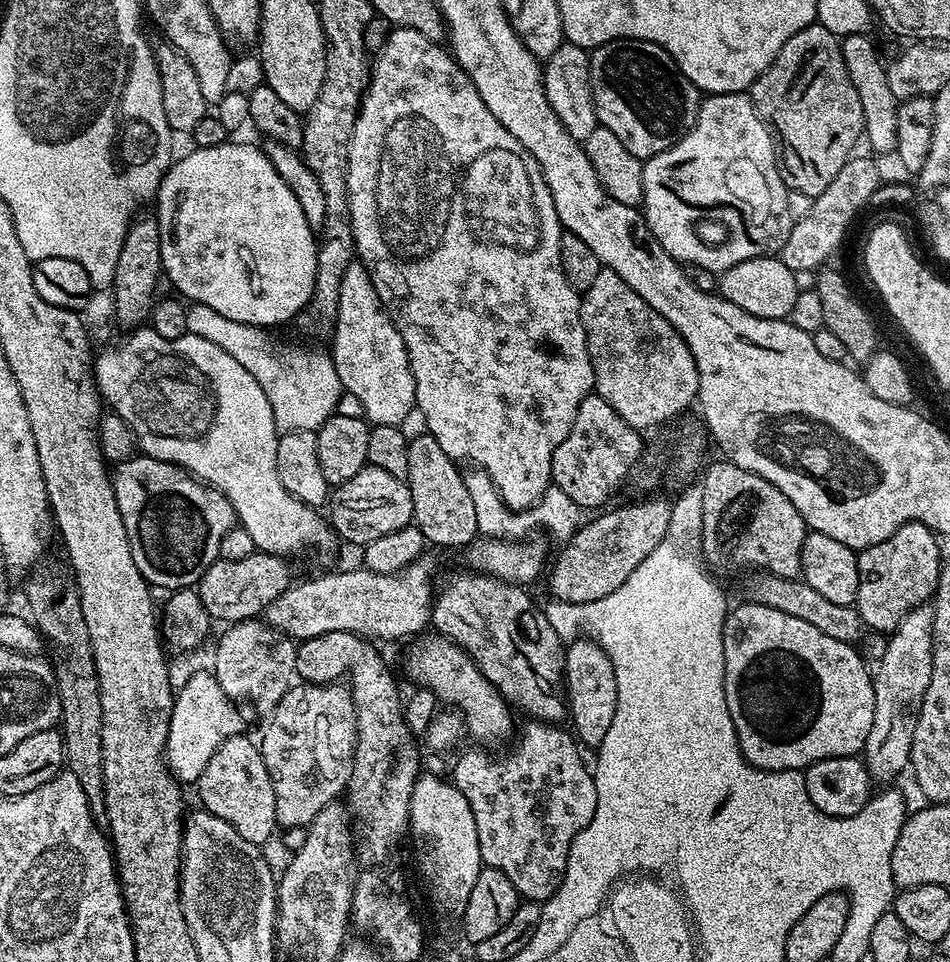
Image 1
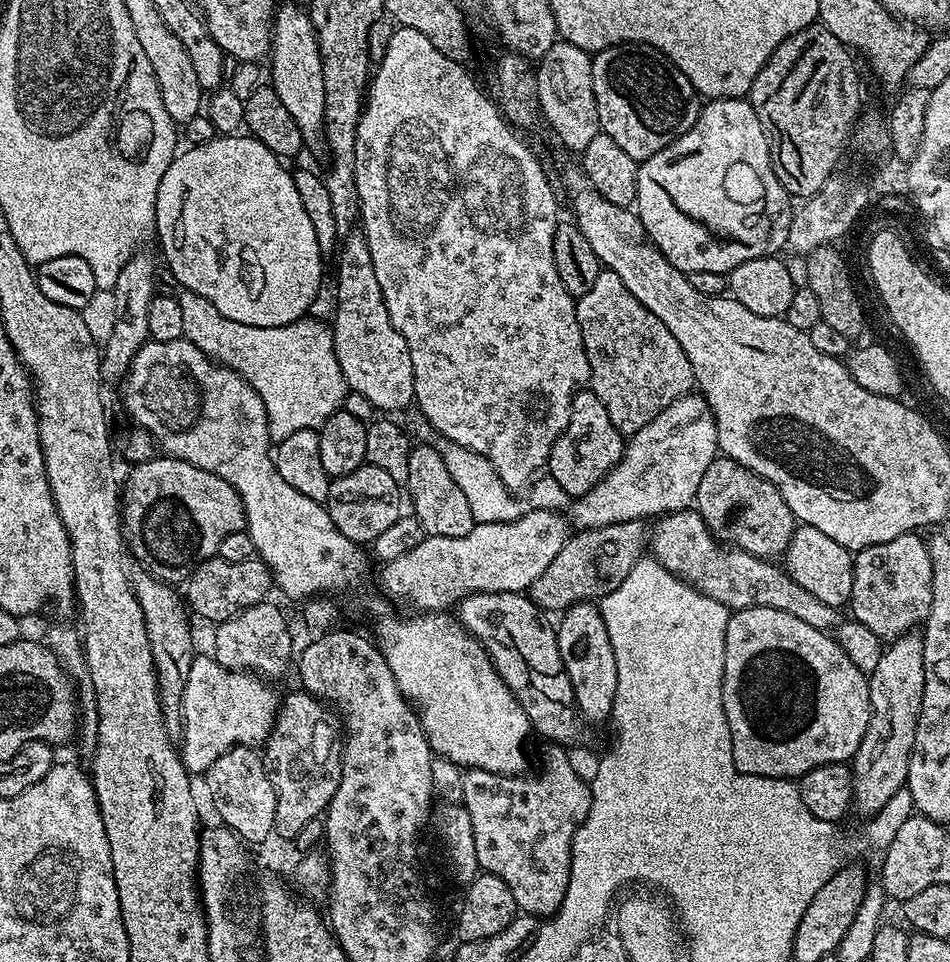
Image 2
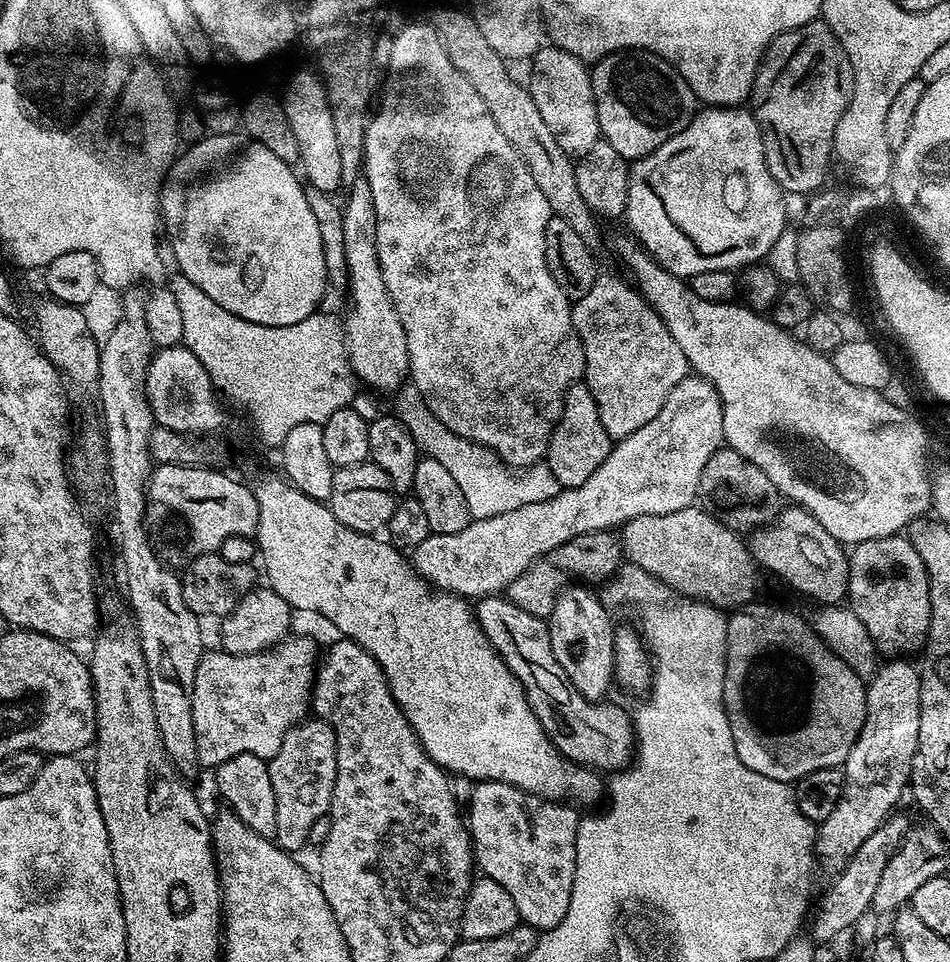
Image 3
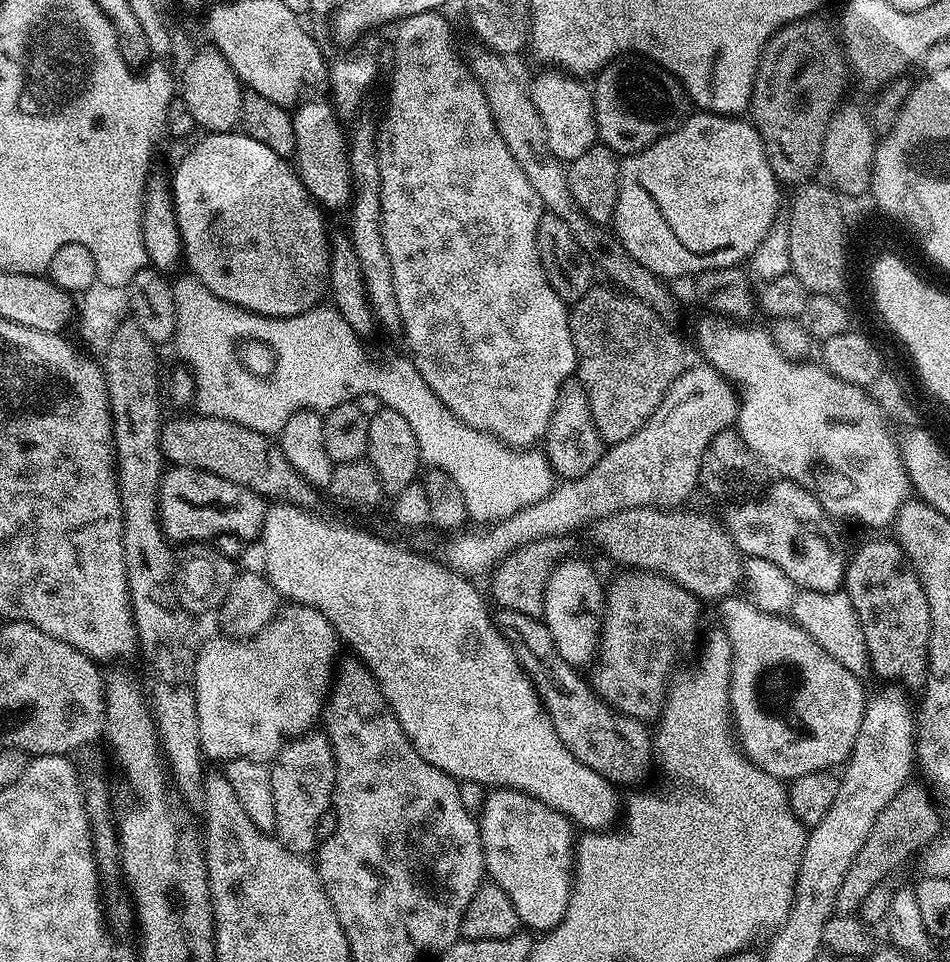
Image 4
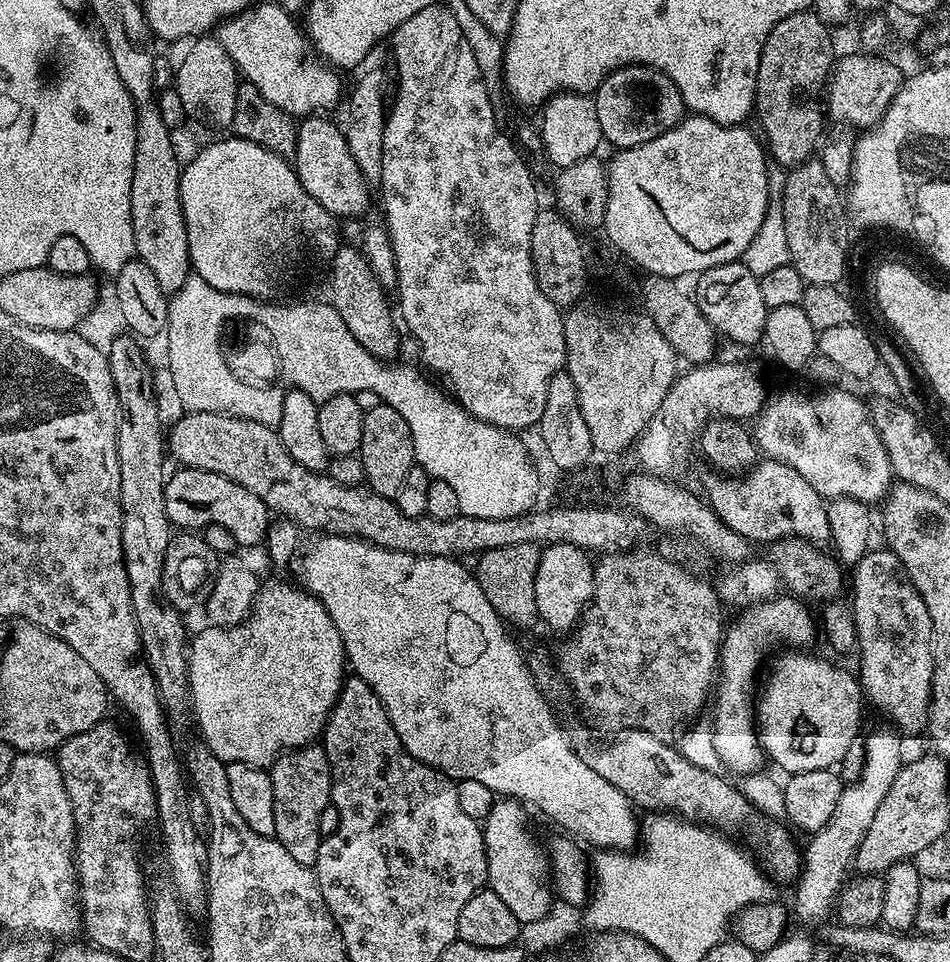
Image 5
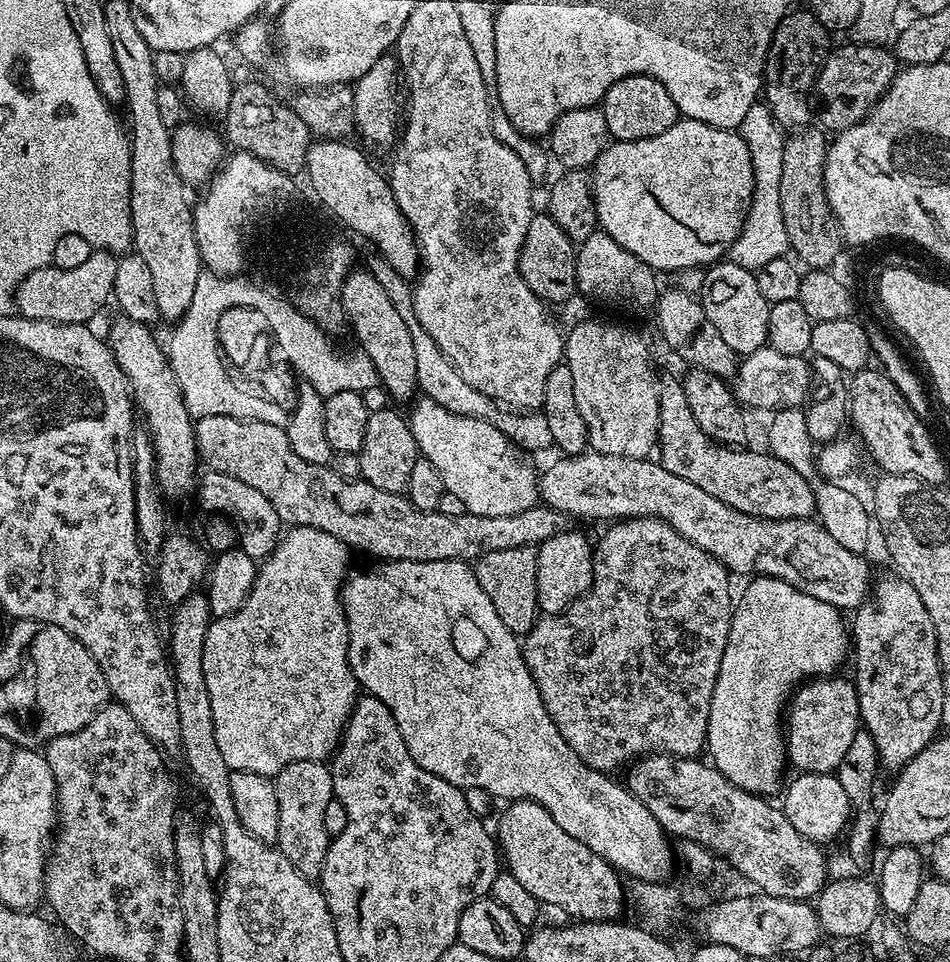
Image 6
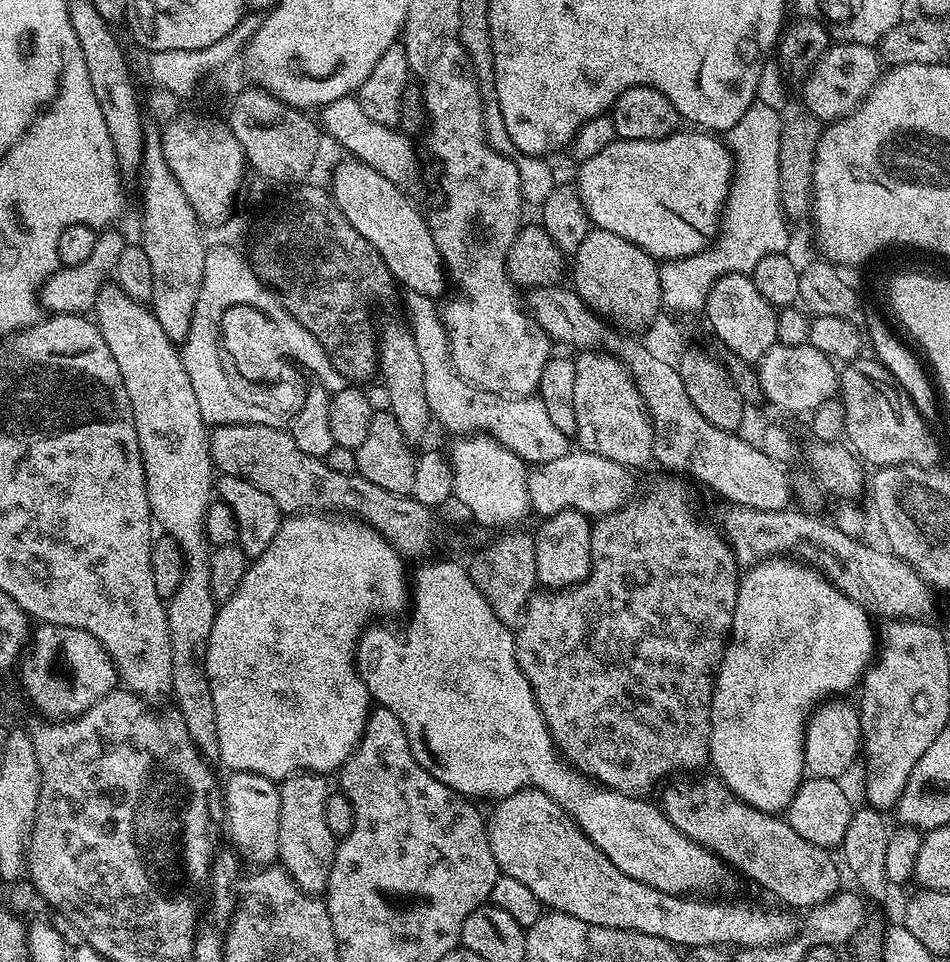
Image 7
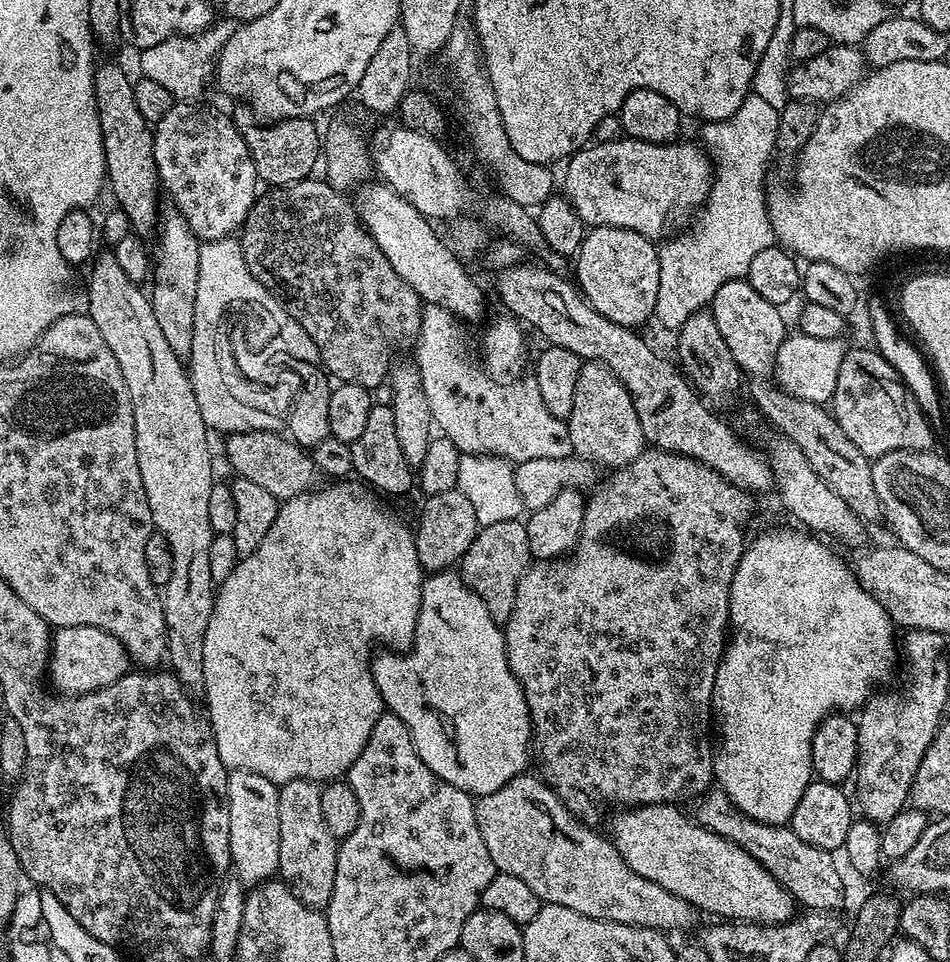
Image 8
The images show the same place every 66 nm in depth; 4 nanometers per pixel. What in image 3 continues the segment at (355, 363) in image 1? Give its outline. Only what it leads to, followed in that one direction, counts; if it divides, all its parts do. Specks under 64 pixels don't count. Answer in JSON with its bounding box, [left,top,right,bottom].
[342,178,409,393]

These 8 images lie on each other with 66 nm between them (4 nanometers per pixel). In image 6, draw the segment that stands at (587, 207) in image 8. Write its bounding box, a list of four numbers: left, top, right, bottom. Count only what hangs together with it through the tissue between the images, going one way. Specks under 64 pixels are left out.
[590,119,756,273]

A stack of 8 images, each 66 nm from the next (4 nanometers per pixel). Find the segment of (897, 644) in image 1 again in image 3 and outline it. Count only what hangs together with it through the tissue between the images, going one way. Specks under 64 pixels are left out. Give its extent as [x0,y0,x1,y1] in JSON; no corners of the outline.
[816,658,920,874]

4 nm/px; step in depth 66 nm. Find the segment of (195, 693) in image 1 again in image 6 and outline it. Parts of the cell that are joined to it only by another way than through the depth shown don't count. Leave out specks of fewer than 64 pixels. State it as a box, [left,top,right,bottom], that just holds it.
[202,526,358,778]

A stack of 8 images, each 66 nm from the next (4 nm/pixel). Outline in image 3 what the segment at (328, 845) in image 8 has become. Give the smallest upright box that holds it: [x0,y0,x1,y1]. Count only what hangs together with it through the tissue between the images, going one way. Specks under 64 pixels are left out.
[268,718,336,853]

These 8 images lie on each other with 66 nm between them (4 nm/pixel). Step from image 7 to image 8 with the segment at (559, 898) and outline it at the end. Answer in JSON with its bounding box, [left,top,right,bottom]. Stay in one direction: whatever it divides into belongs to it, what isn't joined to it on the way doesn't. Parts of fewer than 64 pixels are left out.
[475,775,698,934]

